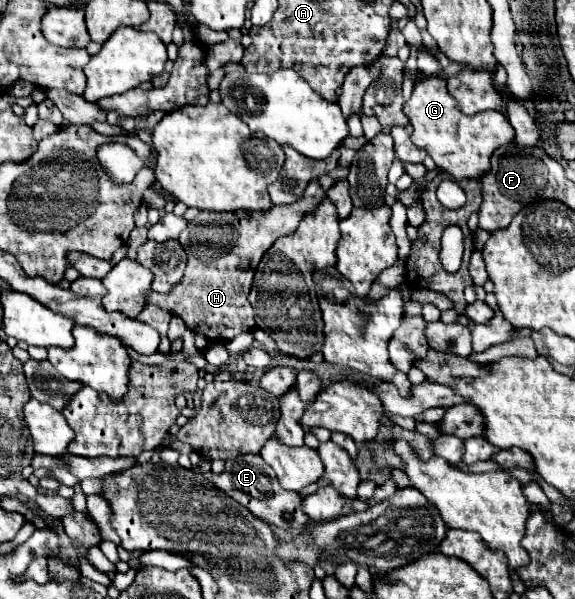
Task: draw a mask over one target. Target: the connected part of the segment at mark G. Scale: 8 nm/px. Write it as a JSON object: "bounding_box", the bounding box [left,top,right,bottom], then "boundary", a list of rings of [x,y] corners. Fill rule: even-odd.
{"bounding_box":[404,76,514,180],"boundary":[[[422,76],[416,80],[412,96],[404,104],[404,114],[414,126],[412,142],[424,148],[434,158],[436,166],[456,180],[480,178],[486,174],[490,170],[492,152],[514,138],[514,130],[502,112],[485,110],[476,116],[466,116],[458,110],[456,98],[448,94],[448,82],[440,76]]]}

